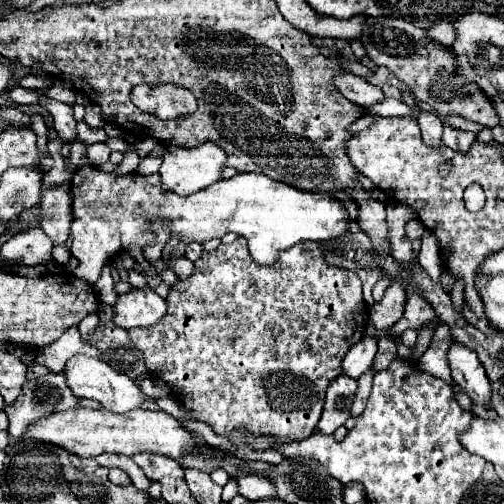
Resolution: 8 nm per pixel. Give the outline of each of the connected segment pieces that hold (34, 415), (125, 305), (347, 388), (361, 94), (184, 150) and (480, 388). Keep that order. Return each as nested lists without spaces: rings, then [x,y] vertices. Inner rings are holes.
[[[47,373],[25,381],[21,395],[13,405],[7,405],[9,415],[9,435],[23,439],[27,427],[31,427],[39,417],[47,417],[55,411],[77,409],[81,399],[67,389],[63,373]]]
[[[133,289],[131,293],[119,295],[115,305],[115,325],[123,329],[151,327],[167,313],[167,303],[163,297],[153,293],[153,289]]]
[[[339,375],[331,381],[327,389],[327,399],[323,407],[323,415],[319,419],[317,431],[323,435],[333,435],[333,431],[351,417],[351,405],[355,399],[357,381],[345,375]]]
[[[345,73],[345,75],[337,75],[335,77],[335,87],[341,89],[341,93],[363,107],[373,107],[375,103],[381,103],[385,99],[383,91],[371,83],[367,83],[365,79],[353,75],[353,73]]]
[[[205,141],[203,145],[197,147],[177,147],[177,145],[167,145],[163,149],[163,165],[159,169],[163,189],[175,191],[177,195],[191,195],[199,189],[205,189],[219,181],[223,169],[227,165],[227,153],[215,145],[213,141]]]
[[[453,341],[447,359],[453,381],[469,395],[475,405],[491,409],[491,381],[487,379],[483,365],[477,361],[477,355]]]

